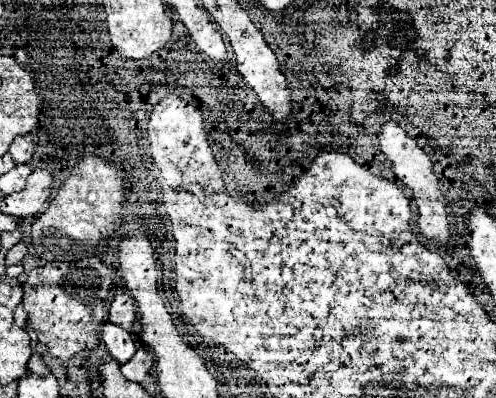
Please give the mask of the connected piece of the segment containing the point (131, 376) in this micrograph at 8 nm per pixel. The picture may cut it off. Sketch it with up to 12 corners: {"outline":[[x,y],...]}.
{"outline":[[141,348],[121,372],[131,382],[143,382],[153,356]]}

